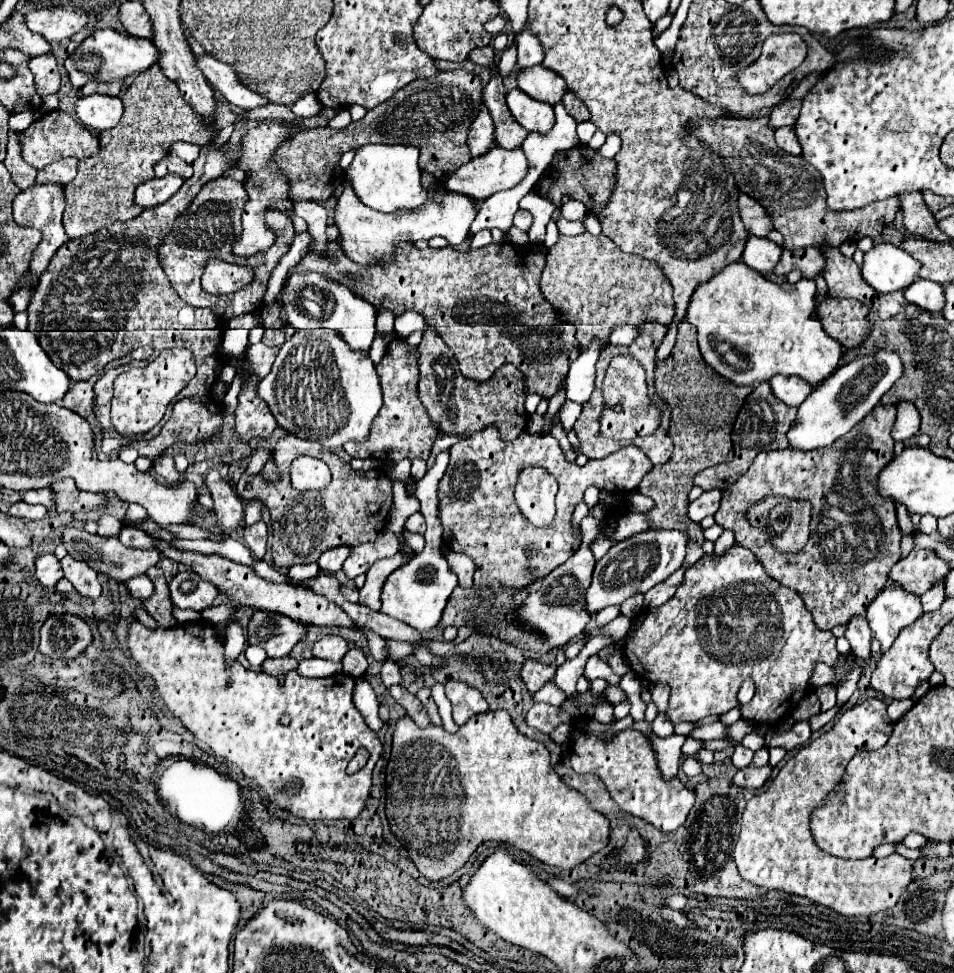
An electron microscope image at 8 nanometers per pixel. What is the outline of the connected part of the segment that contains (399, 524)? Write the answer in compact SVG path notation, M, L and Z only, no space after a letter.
M394 482L394 506L388 514L388 522L386 522L386 528L392 530L394 534L400 534L408 516L414 514L414 510L420 508L418 500L414 496L408 496L406 494L406 488L402 488L400 482Z

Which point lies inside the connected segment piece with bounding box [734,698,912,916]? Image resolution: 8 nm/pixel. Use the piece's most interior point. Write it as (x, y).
(775, 850)

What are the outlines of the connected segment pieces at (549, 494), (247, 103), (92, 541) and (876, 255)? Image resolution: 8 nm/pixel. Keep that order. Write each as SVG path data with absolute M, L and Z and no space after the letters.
M526 466L516 484L516 502L534 526L550 526L556 514L556 478L540 466Z
M204 54L200 58L196 58L196 66L202 70L202 74L206 76L206 80L234 106L242 108L242 110L254 110L258 106L266 106L268 100L260 94L256 94L254 90L250 90L248 86L244 86L238 78L238 74L234 72L232 66L212 58L210 54Z
M66 528L62 542L64 542L68 554L72 554L76 560L86 562L98 574L114 578L116 582L124 582L124 580L128 580L132 576L146 574L148 568L152 568L152 566L156 566L160 562L160 552L158 550L128 548L118 538L100 538L98 534L88 534L86 530L78 530L78 528Z
M878 244L864 254L864 264L860 266L862 278L876 292L896 292L908 288L918 276L920 262L908 256L902 248L892 244Z

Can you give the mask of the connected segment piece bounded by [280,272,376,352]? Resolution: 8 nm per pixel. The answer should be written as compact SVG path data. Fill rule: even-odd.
M294 272L288 276L282 292L280 292L280 302L282 302L282 308L286 312L286 322L292 326L292 328L306 328L306 330L312 330L312 328L332 328L336 332L340 332L340 336L350 344L352 350L362 350L362 352L368 352L370 350L370 344L374 340L374 334L376 334L376 308L366 302L366 300L360 300L360 296L352 294L352 290L320 272ZM306 286L314 286L314 288L320 288L324 292L328 292L334 300L334 310L328 318L322 318L322 320L314 320L310 316L306 316L296 304L294 304L294 298L298 296L298 292Z

